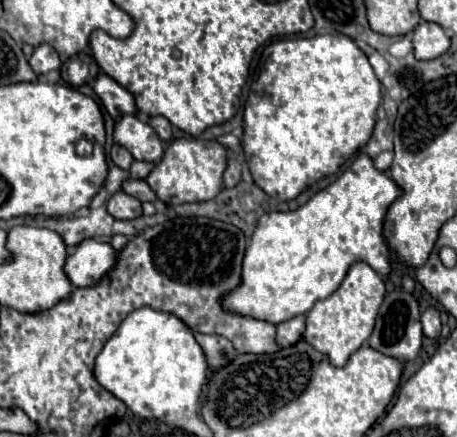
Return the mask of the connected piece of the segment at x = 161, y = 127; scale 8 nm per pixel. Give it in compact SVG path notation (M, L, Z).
M153 116L153 118L147 120L147 124L159 134L161 140L165 140L165 142L171 140L171 124L169 124L167 118L163 118L163 116Z

